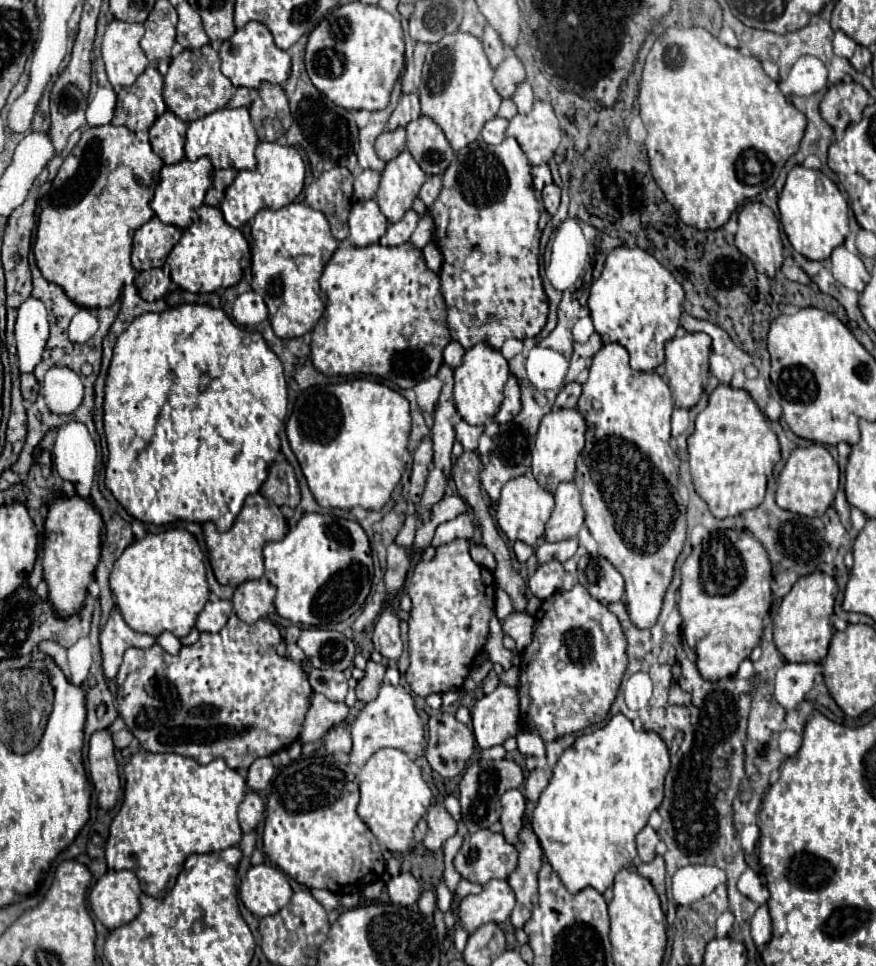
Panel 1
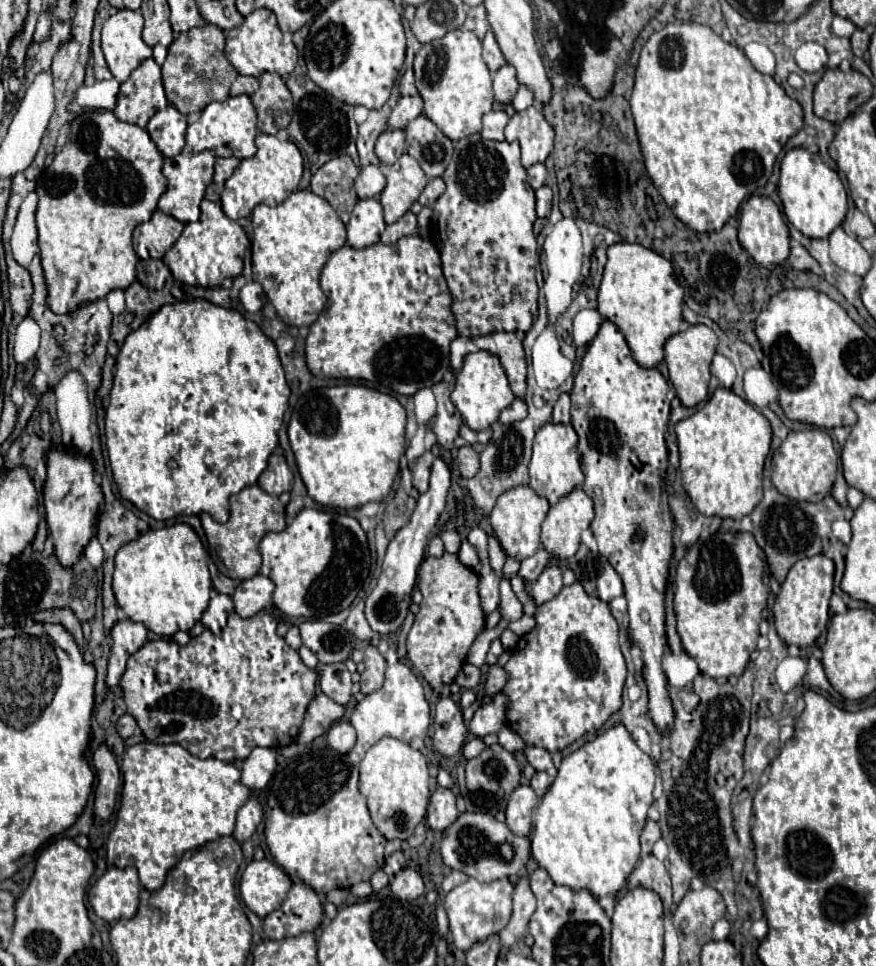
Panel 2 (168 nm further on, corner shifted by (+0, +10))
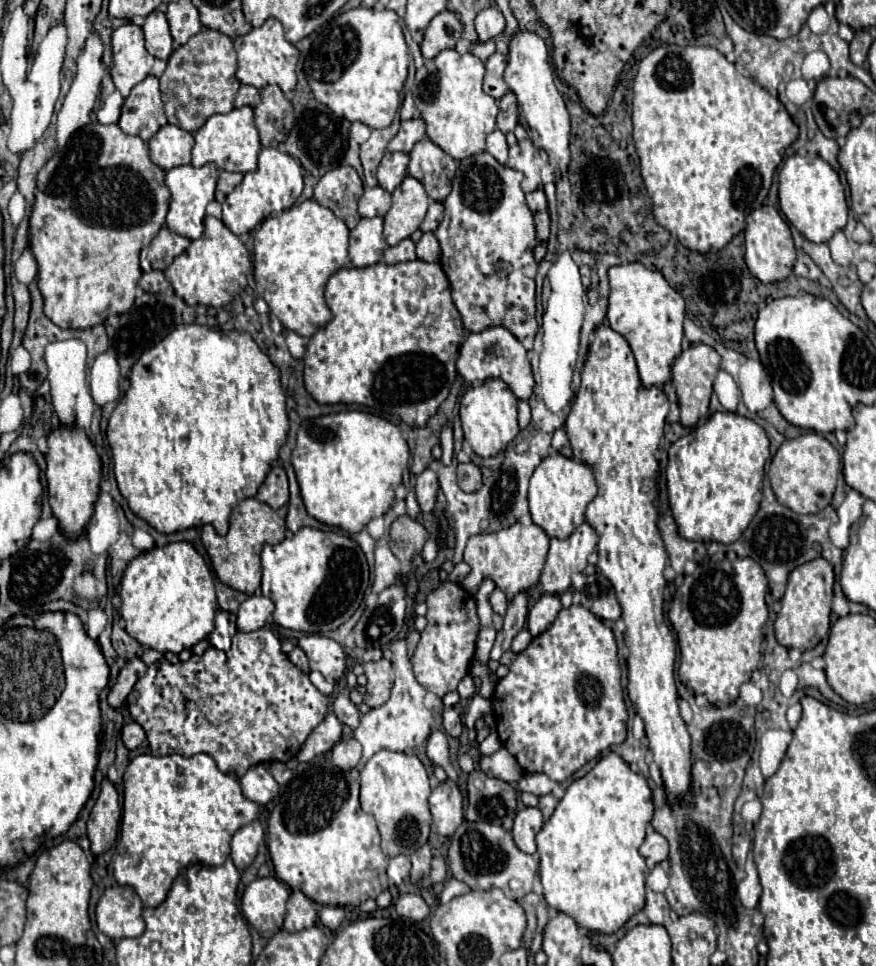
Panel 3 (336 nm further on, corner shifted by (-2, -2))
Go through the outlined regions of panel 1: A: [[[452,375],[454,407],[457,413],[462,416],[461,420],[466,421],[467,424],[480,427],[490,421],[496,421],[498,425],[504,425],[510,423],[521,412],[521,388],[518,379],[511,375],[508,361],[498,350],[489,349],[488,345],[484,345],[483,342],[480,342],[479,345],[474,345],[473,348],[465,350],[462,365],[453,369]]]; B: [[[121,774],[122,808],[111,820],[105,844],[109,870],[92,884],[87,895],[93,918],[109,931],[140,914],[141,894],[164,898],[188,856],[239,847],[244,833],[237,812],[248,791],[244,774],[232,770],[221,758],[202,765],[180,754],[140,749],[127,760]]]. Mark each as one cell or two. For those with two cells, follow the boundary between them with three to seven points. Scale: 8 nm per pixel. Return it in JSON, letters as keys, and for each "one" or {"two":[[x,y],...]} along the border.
{"A":{"two":[[510,374],[503,388],[503,400],[493,420]]},"B":{"two":[[109,870],[129,869],[136,876],[140,889],[143,892]]}}

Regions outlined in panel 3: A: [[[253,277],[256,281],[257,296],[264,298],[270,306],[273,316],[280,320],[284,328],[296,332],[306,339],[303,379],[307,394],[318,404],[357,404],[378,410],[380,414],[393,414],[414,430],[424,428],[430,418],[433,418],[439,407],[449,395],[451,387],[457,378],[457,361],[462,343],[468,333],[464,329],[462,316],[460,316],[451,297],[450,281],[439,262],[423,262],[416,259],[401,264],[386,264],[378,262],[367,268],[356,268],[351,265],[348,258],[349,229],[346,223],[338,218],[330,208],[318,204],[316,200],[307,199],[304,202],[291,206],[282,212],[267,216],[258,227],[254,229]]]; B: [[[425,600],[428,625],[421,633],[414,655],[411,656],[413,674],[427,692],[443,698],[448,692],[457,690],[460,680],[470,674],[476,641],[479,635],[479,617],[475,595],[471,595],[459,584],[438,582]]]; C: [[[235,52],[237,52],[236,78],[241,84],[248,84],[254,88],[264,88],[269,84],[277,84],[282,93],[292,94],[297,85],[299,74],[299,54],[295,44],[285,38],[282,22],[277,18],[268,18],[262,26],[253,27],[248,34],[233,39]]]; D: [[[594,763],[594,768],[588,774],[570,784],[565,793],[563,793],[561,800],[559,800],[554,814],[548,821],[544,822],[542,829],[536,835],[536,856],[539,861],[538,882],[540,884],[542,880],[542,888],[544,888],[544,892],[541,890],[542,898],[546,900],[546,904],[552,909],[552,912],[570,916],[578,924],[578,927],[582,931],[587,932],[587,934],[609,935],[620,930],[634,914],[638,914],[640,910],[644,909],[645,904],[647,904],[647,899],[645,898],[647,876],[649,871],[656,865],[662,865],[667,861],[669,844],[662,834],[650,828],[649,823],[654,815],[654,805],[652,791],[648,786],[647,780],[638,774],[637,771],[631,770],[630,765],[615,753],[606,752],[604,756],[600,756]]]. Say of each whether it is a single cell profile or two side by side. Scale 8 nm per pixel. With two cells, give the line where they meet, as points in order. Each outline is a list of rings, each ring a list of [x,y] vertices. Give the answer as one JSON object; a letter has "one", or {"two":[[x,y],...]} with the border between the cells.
{"A":{"two":[[351,265],[340,268],[325,283],[324,298],[332,316],[306,340]]},"B":"one","C":"one","D":{"two":[[649,827],[643,837],[643,841],[639,845],[638,851],[650,869]]}}

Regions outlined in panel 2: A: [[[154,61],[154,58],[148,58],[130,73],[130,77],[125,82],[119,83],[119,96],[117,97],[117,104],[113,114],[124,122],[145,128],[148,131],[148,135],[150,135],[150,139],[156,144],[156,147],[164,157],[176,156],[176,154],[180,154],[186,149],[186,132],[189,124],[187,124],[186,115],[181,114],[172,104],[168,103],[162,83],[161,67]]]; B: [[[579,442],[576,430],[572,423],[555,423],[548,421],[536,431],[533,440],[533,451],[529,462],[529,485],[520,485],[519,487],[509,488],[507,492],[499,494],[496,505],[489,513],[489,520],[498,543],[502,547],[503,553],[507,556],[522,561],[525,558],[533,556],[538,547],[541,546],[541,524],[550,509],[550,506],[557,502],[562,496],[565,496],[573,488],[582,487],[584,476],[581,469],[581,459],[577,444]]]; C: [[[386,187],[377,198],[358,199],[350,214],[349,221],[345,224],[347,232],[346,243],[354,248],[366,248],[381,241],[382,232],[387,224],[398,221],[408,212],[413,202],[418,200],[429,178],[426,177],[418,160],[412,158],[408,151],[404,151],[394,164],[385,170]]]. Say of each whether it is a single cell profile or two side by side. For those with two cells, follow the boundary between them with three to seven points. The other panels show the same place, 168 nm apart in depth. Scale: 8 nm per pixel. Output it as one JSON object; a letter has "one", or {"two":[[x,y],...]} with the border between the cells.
{"A":{"two":[[169,103],[147,122],[146,127]]},"B":{"two":[[529,484],[540,495],[550,505]]},"C":{"two":[[379,197],[378,201],[381,205],[383,220],[386,224]]}}

